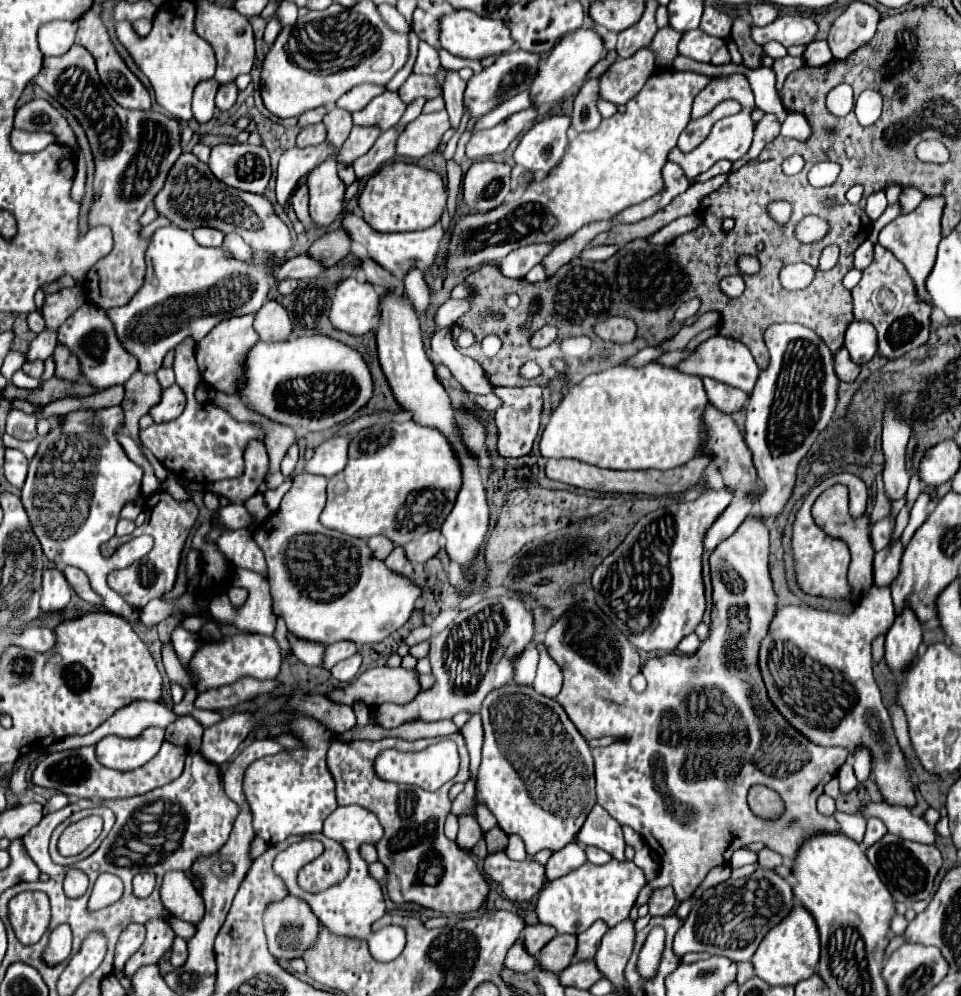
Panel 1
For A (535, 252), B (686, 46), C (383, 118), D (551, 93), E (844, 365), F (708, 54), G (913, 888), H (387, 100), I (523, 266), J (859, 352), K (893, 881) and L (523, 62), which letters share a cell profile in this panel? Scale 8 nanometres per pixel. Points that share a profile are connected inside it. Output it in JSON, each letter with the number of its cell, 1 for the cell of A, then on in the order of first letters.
{"A":1,"B":2,"C":3,"D":4,"E":5,"F":2,"G":6,"H":3,"I":1,"J":7,"K":6,"L":8}

